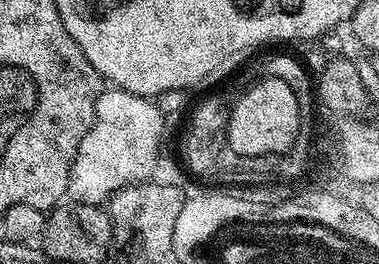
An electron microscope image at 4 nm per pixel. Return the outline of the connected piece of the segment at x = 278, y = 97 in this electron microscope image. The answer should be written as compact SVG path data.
M261 79L253 85L236 101L232 101L229 109L229 125L225 131L231 135L234 148L239 152L266 152L274 148L285 148L292 140L296 131L296 104L292 92L281 81L269 81L264 84Z

